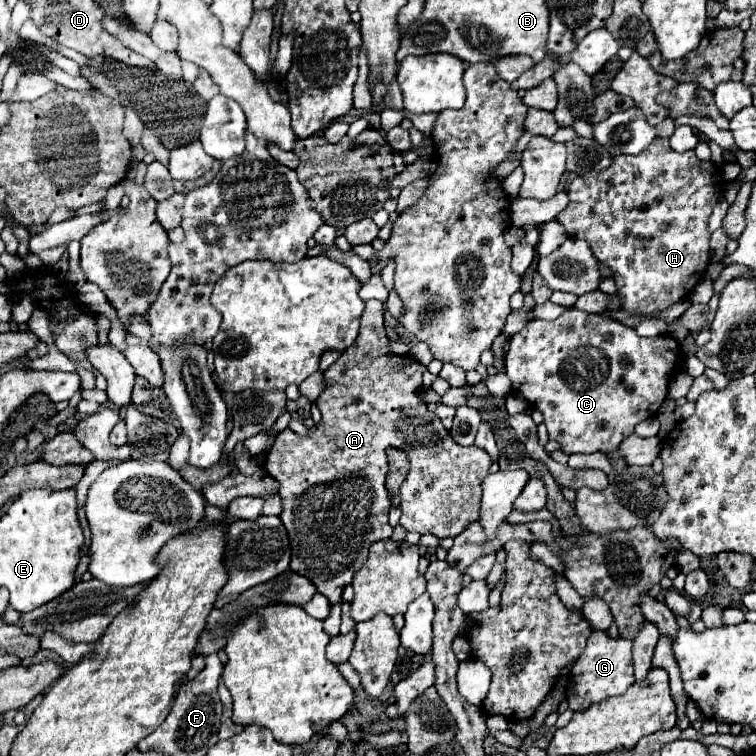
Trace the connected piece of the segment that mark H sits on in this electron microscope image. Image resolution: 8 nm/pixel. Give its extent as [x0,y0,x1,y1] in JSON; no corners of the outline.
[557,138,721,314]

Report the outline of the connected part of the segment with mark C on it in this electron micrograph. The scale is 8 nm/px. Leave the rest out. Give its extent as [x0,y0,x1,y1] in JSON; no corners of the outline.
[505,308,681,472]

